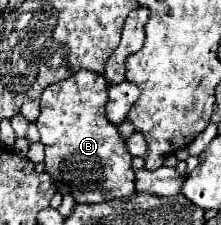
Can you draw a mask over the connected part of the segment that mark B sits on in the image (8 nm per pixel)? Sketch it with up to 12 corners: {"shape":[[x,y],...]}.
{"shape":[[108,82],[48,86],[44,172],[76,204],[134,194],[132,156],[106,118]]}

